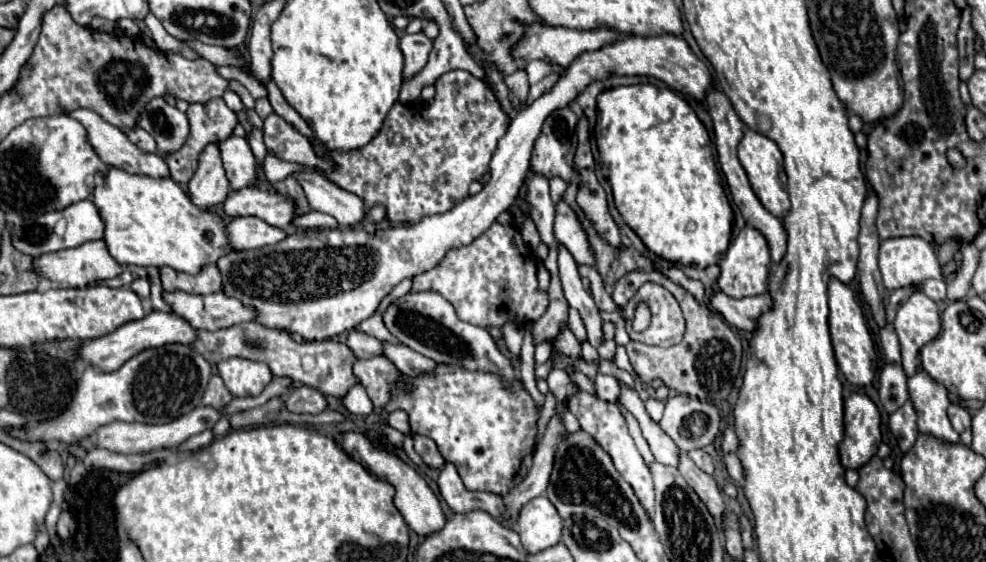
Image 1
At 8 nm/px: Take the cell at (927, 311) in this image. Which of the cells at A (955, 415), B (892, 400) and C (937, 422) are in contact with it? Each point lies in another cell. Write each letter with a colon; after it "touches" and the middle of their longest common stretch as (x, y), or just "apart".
A: apart
B: touches (903, 368)
C: touches (913, 371)

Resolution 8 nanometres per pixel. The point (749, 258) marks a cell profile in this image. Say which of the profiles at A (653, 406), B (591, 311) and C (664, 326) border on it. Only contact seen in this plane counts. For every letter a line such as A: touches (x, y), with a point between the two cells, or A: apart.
A: apart
B: apart
C: apart

